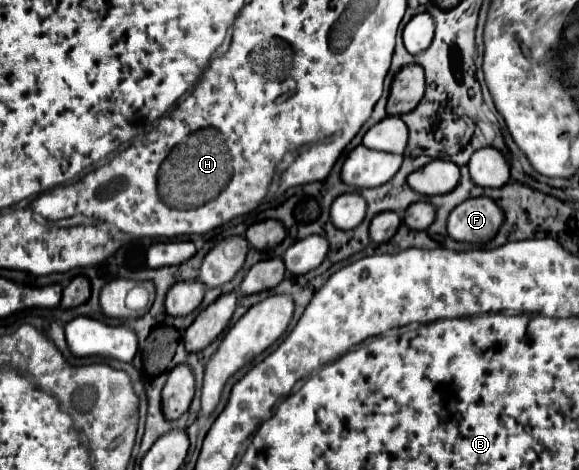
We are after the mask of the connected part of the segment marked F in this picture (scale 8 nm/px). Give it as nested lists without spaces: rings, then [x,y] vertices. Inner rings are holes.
[[[479,196],[473,200],[461,202],[449,216],[447,230],[449,236],[459,242],[489,242],[499,226],[503,224],[503,212],[497,208],[495,200]]]

